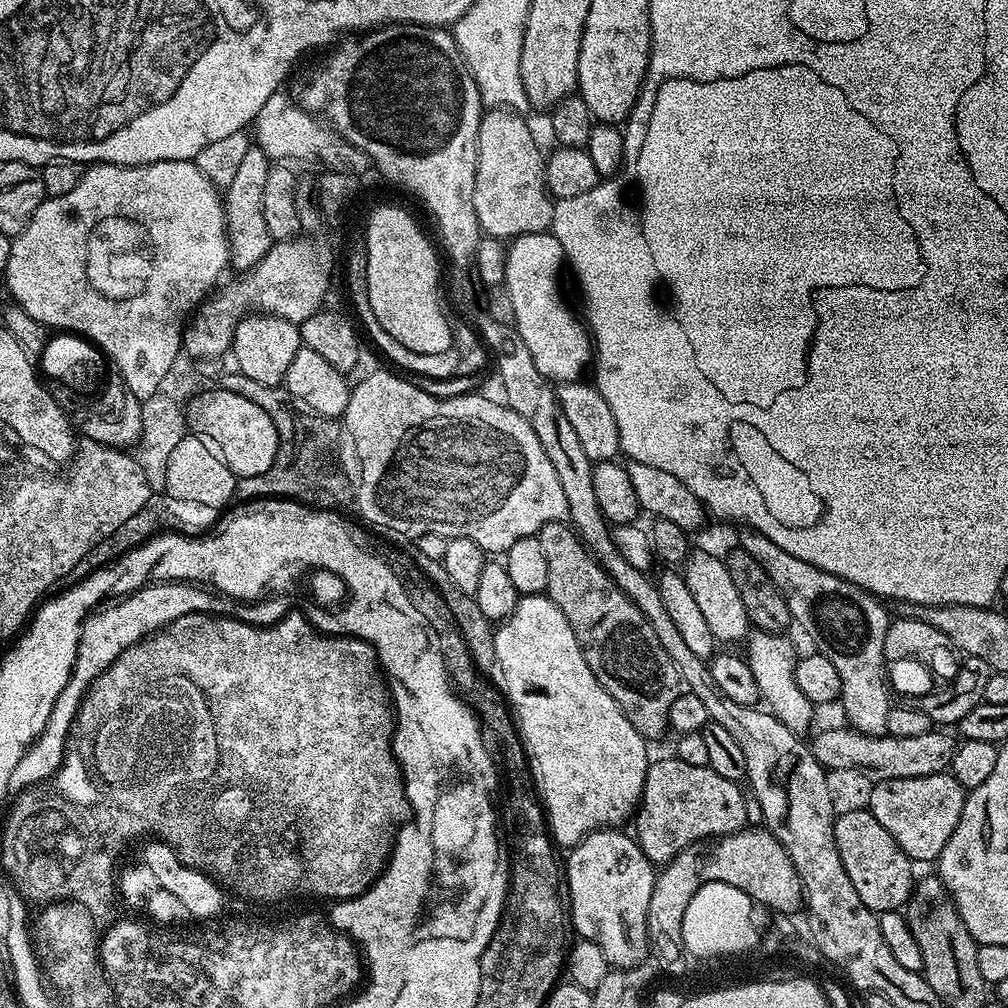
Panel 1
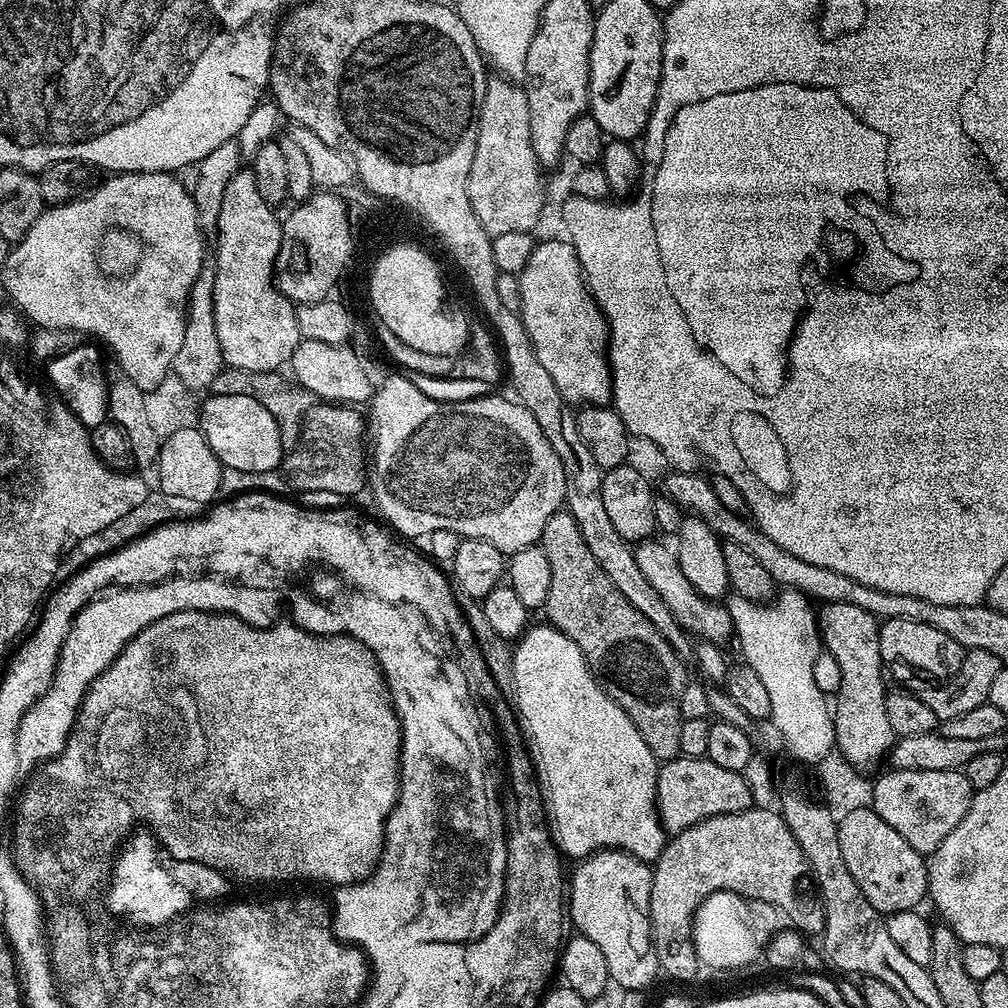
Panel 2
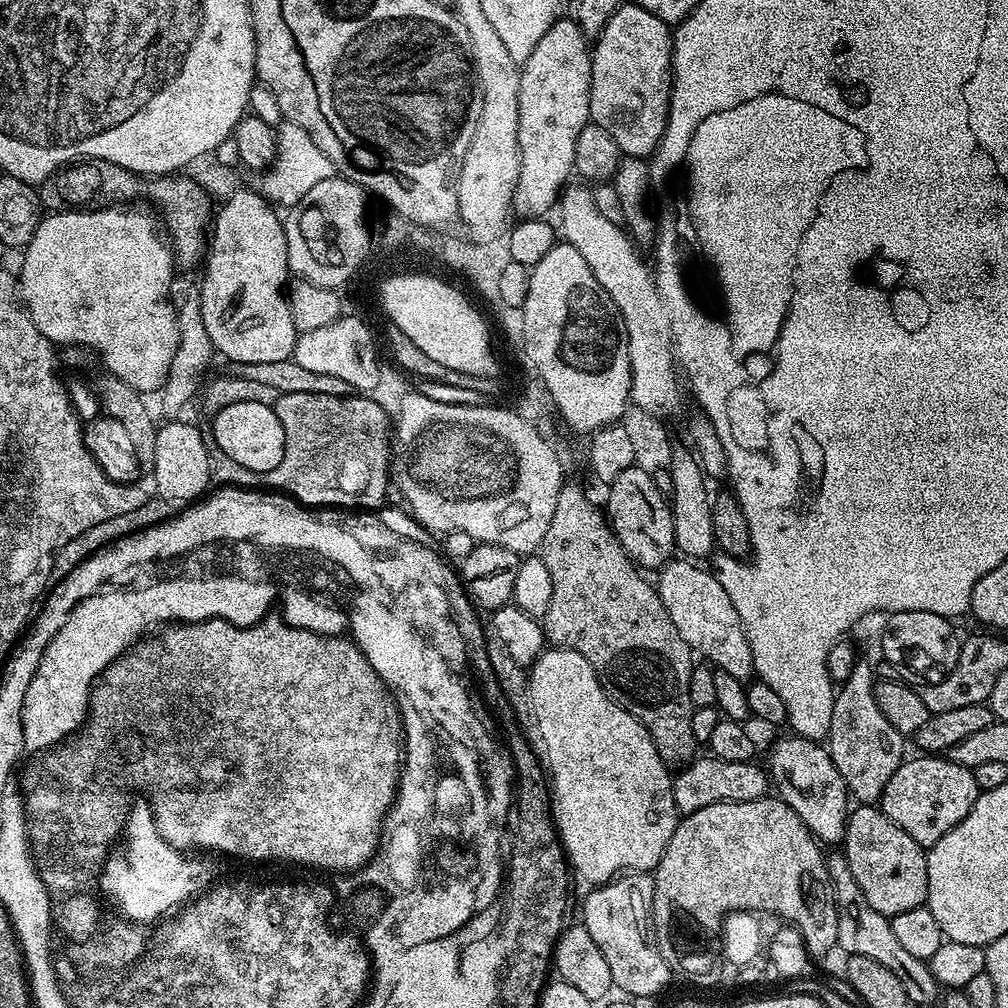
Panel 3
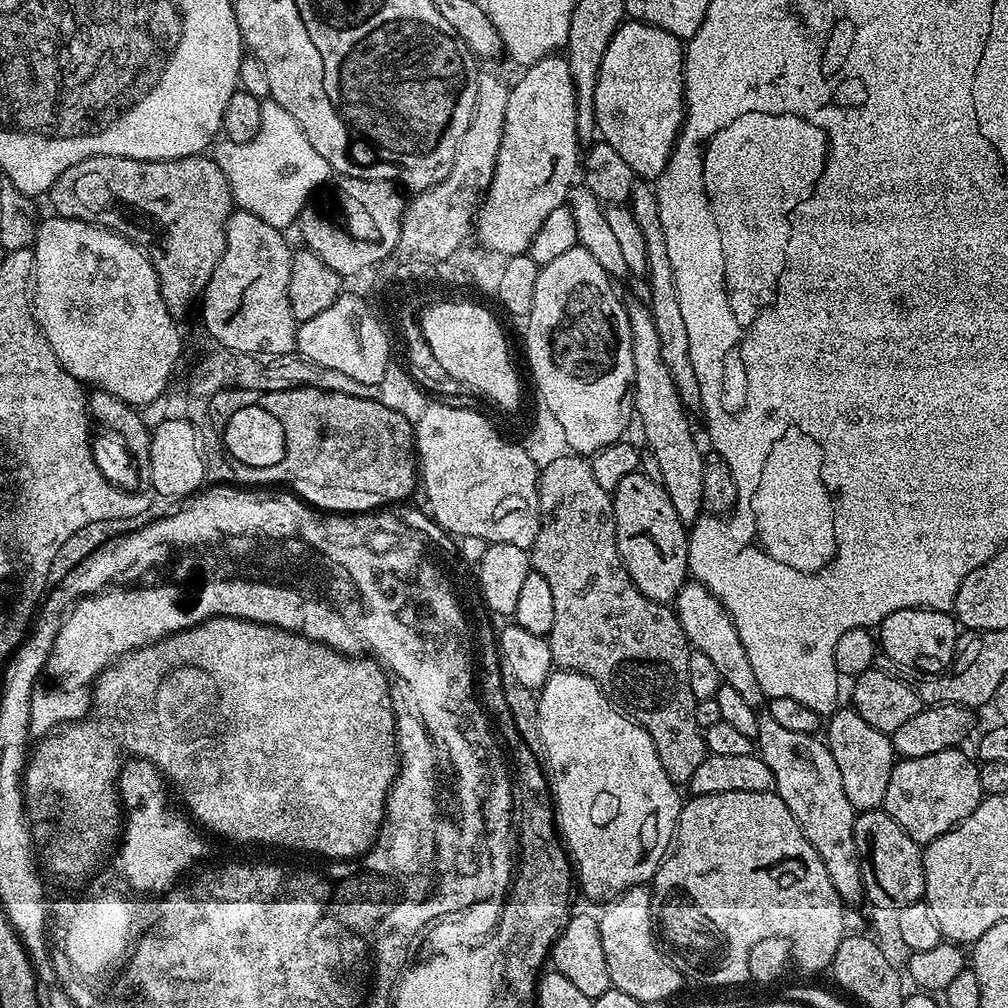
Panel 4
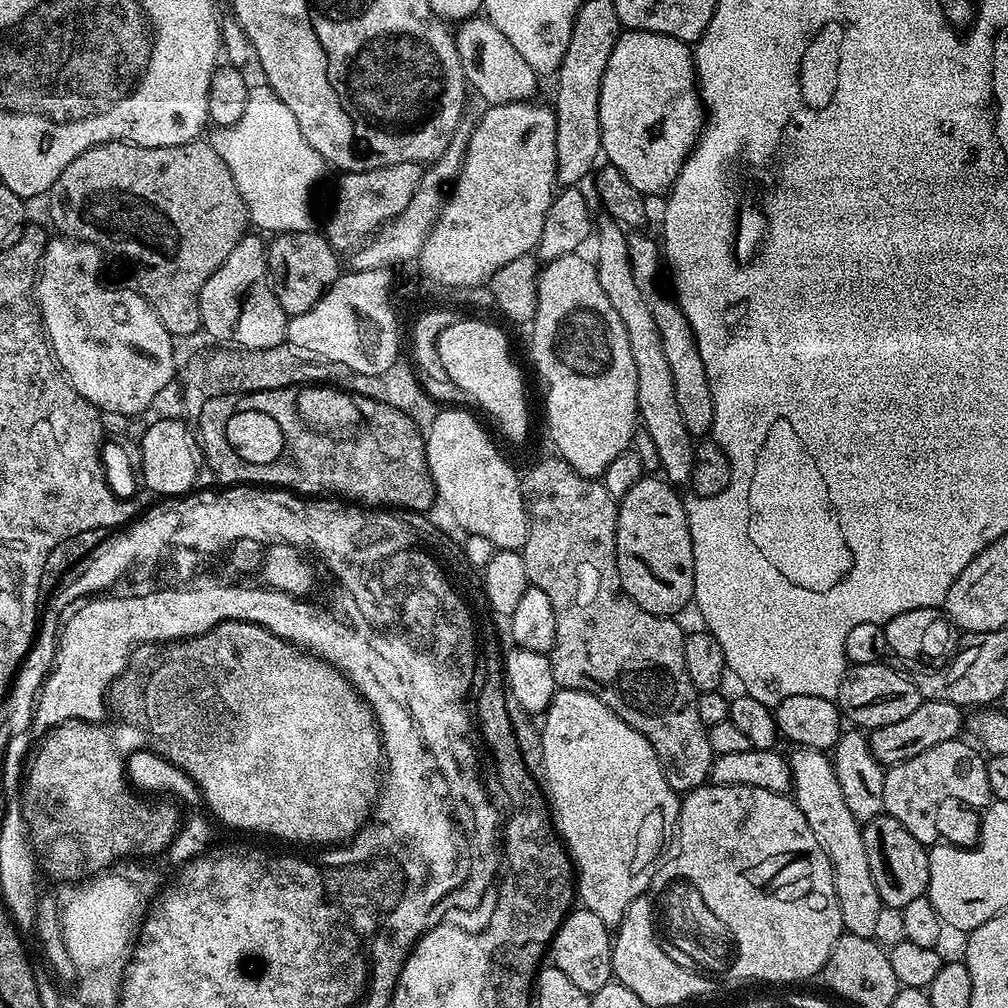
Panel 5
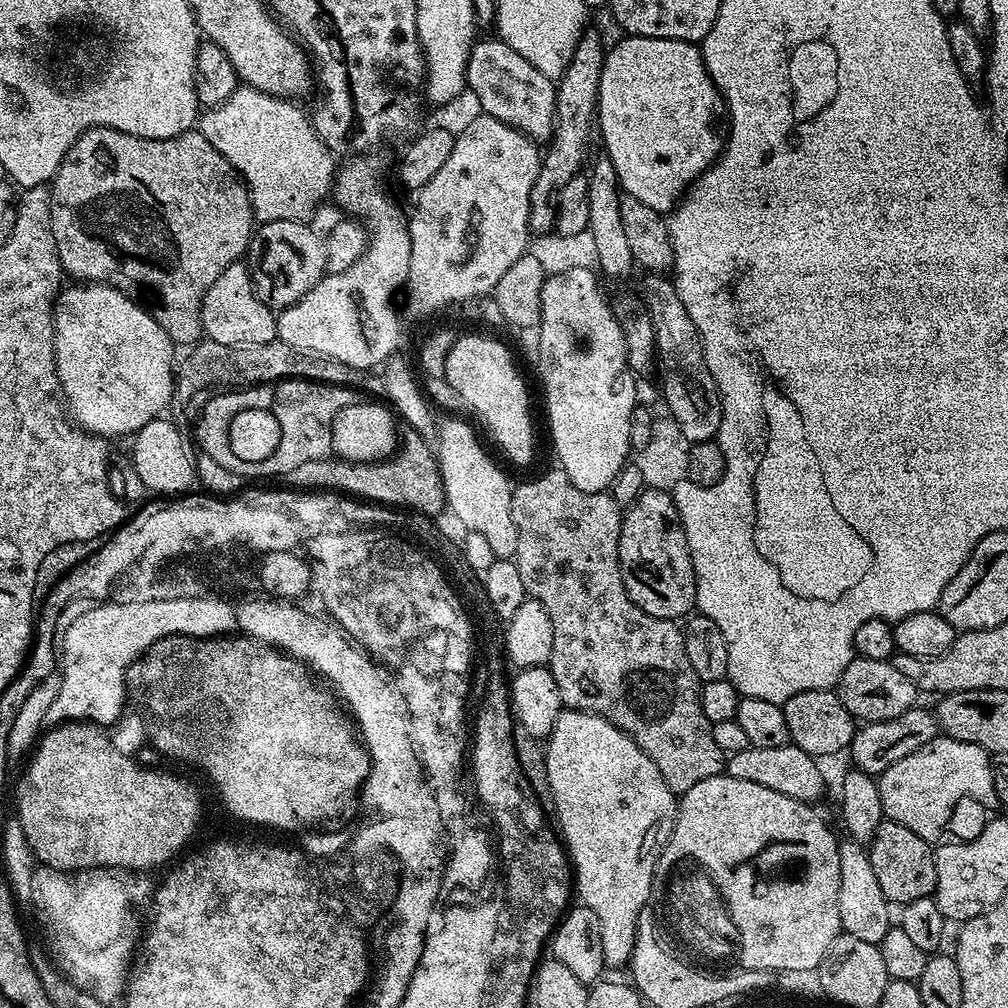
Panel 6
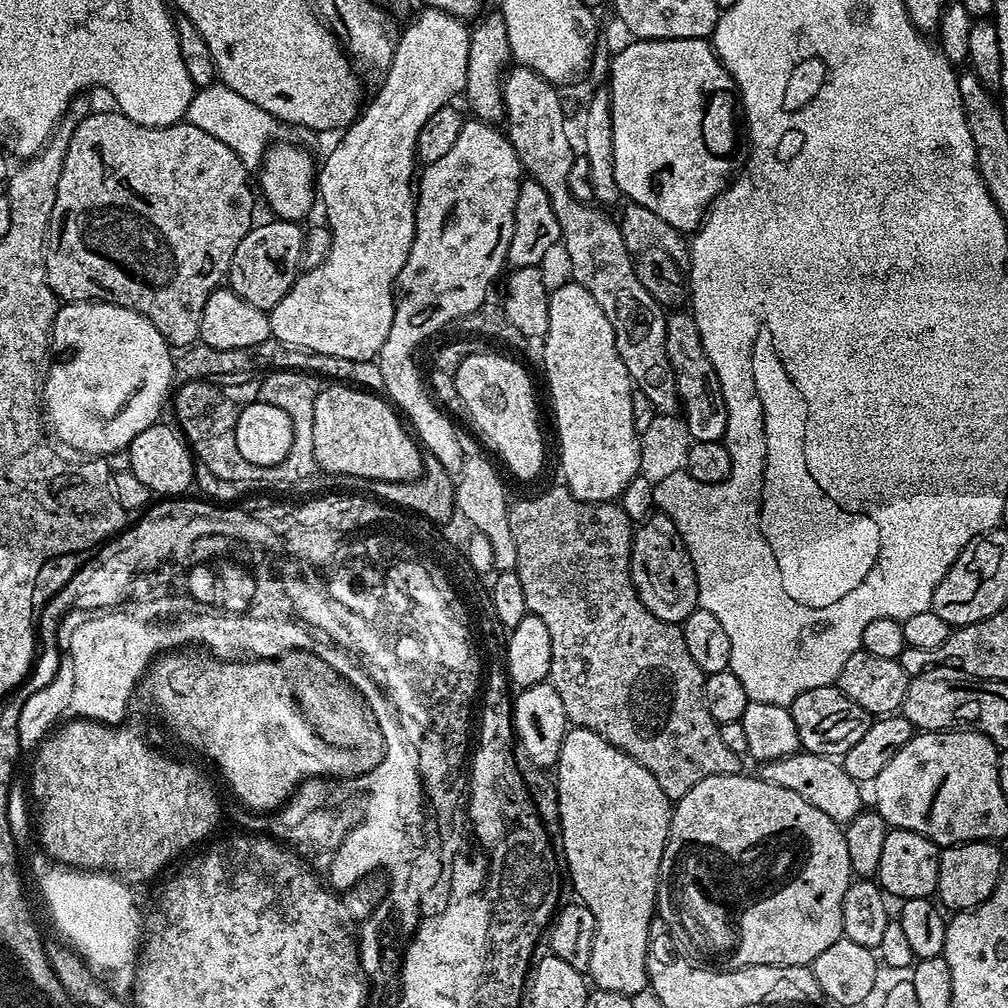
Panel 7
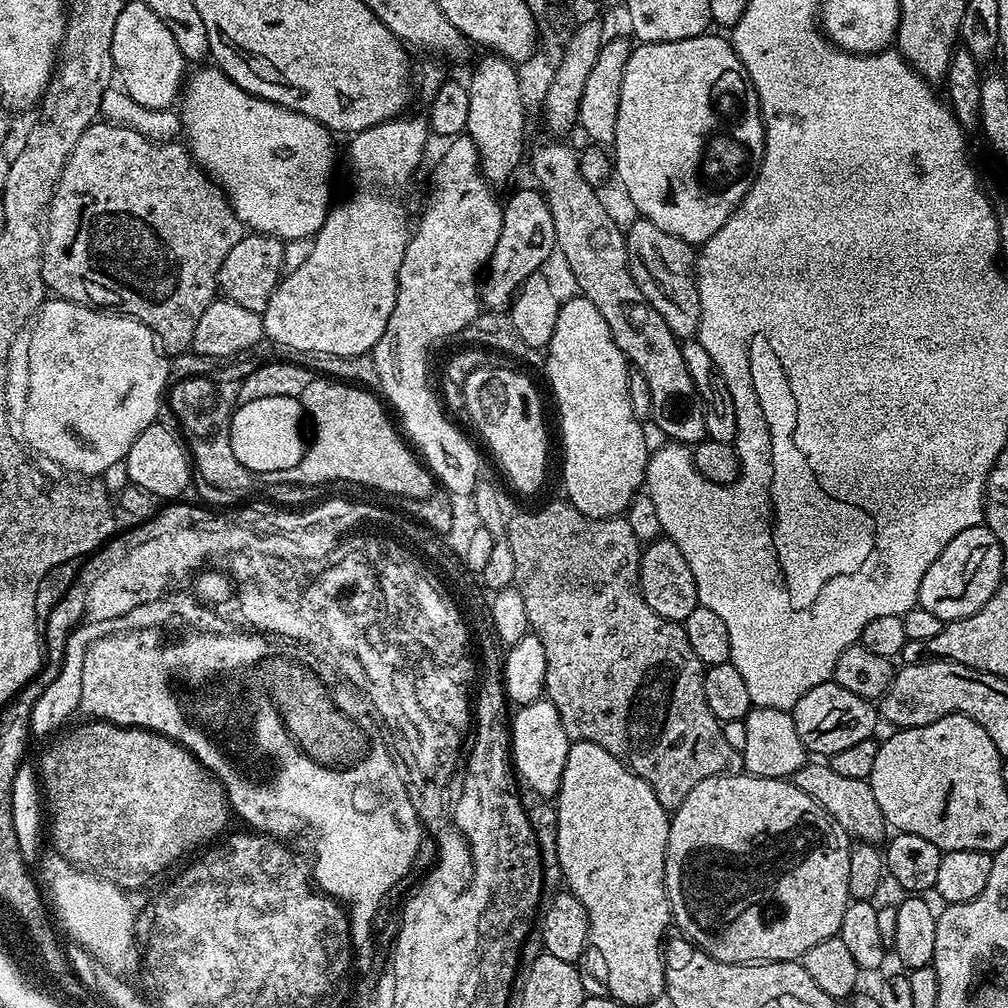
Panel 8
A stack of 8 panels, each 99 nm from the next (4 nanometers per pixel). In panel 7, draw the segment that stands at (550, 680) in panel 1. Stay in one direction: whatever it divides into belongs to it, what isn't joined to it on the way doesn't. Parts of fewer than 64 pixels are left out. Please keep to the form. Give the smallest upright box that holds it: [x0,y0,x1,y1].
[554,726,672,997]

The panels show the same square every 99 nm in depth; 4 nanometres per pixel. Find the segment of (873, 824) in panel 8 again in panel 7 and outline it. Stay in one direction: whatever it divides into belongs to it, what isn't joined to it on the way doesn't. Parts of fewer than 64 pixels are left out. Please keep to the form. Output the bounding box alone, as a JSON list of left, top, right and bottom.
[758,750,863,826]

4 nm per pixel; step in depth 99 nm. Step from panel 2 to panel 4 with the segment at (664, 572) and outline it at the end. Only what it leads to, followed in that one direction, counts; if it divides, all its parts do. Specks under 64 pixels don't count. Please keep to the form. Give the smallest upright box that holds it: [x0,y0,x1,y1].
[674,580,760,692]

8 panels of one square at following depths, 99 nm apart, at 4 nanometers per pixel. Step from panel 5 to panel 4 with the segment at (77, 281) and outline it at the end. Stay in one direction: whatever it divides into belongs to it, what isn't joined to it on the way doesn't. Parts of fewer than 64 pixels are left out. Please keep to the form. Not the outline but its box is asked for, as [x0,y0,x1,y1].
[30,214,180,405]

